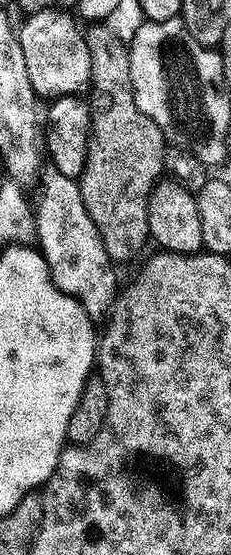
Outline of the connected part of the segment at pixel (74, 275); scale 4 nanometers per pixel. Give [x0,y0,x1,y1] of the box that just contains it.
[34,167,120,315]

